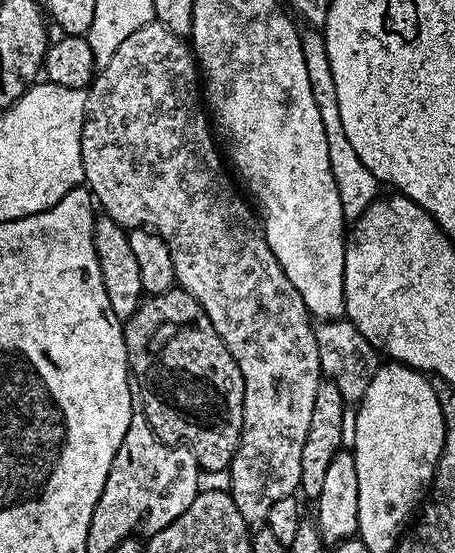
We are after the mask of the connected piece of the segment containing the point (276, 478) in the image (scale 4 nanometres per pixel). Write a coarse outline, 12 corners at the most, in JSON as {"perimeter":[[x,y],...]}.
{"perimeter":[[161,22],[87,87],[104,217],[235,356],[245,522],[300,487],[317,331]]}

